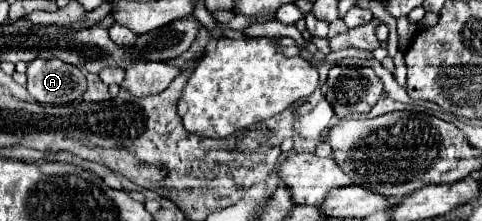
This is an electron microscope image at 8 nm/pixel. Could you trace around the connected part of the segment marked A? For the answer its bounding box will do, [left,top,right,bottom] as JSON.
[27,59,87,105]

